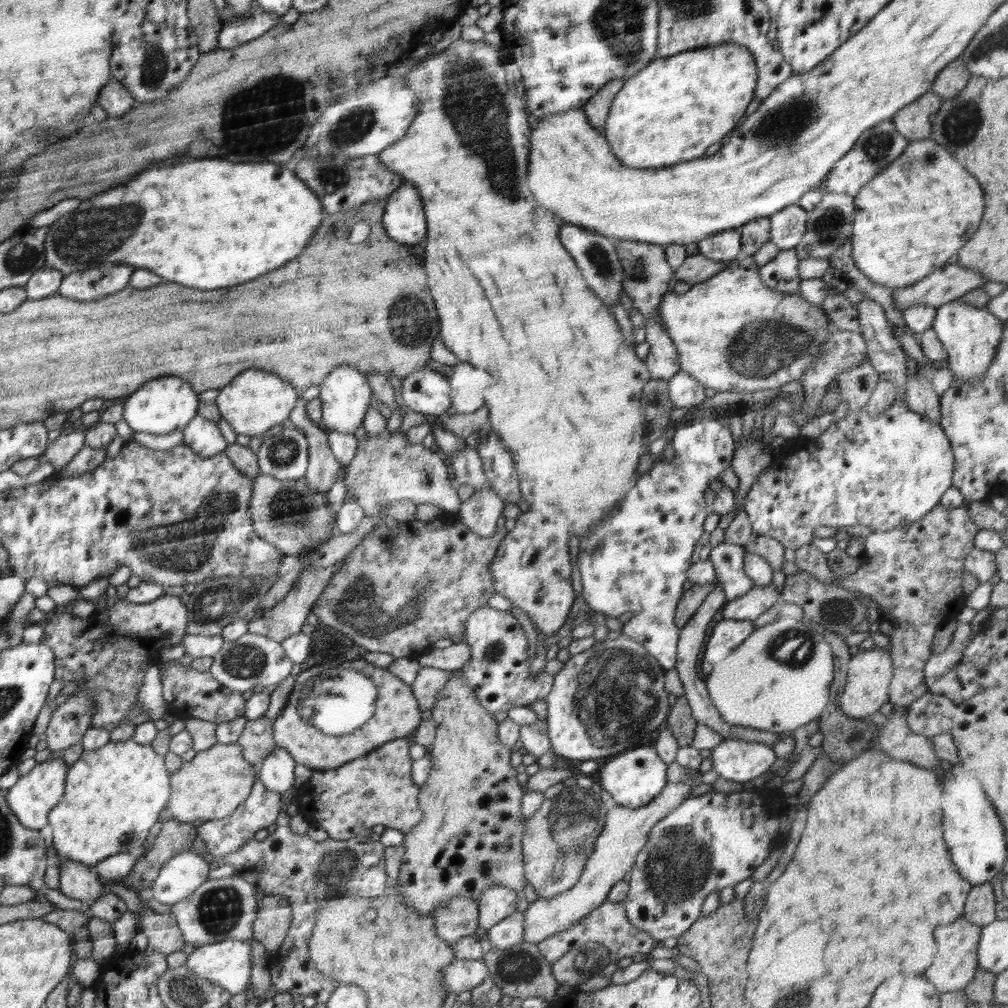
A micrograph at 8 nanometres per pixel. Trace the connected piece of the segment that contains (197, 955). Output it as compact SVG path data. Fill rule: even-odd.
M227 939L197 947L185 965L197 976L236 995L250 984L252 961L249 941Z

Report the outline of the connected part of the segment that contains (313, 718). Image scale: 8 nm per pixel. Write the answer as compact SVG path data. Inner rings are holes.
M374 666L372 670L366 672L368 676L372 676L374 682L356 670L346 670L336 680L328 680L336 682L334 688L328 690L326 688L328 684L322 682L308 690L307 694L302 694L303 687L310 683L308 680L316 674L318 674L316 668L310 668L304 672L306 680L302 678L296 680L282 712L273 720L275 743L280 748L286 749L298 764L313 770L335 769L371 753L387 742L404 739L415 732L425 717L419 710L411 685L402 682L386 668ZM374 684L378 686L380 696L376 696Z

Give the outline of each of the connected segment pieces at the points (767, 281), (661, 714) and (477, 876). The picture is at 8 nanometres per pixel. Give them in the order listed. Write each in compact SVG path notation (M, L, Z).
M794 248L780 251L774 259L759 266L759 275L766 286L778 292L799 292L800 259Z
M620 635L618 638L611 640L596 641L588 650L571 656L568 661L563 664L563 667L553 676L553 685L550 692L545 696L547 710L547 735L551 740L551 748L555 754L563 756L572 760L592 760L597 758L611 757L618 753L623 753L627 750L635 749L639 746L639 742L646 738L648 734L652 734L654 730L660 730L667 719L670 711L670 704L668 702L669 693L664 689L664 674L666 670L660 666L660 663L654 658L638 641L633 641L626 635Z
M460 670L455 671L450 676L448 682L446 682L442 690L438 693L435 707L430 711L429 717L437 724L436 736L432 743L434 748L432 748L432 753L427 754L431 758L432 768L428 780L419 787L418 804L423 812L422 820L410 832L405 833L405 839L403 840L402 845L405 848L405 853L402 861L403 865L398 875L398 895L403 898L404 906L408 906L410 910L414 910L420 916L427 917L430 917L438 906L444 906L447 900L454 897L470 897L476 901L482 894L482 891L486 890L486 887L490 885L505 886L522 895L522 890L528 883L524 876L523 852L521 851L521 840L525 831L525 818L521 811L521 800L525 792L516 779L516 775L518 774L516 768L510 765L512 748L500 742L498 738L497 730L499 723L494 720L490 713L482 708L478 697L472 688L470 688L467 678L461 675Z

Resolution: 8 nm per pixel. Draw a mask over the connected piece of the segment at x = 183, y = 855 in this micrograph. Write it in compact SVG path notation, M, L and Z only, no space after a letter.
M194 847L181 850L163 864L151 886L152 896L165 905L188 898L208 880L210 868Z

